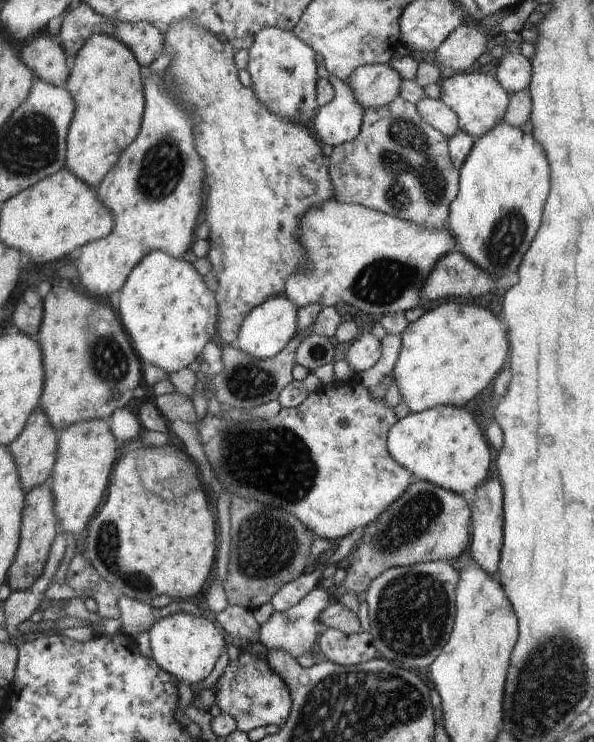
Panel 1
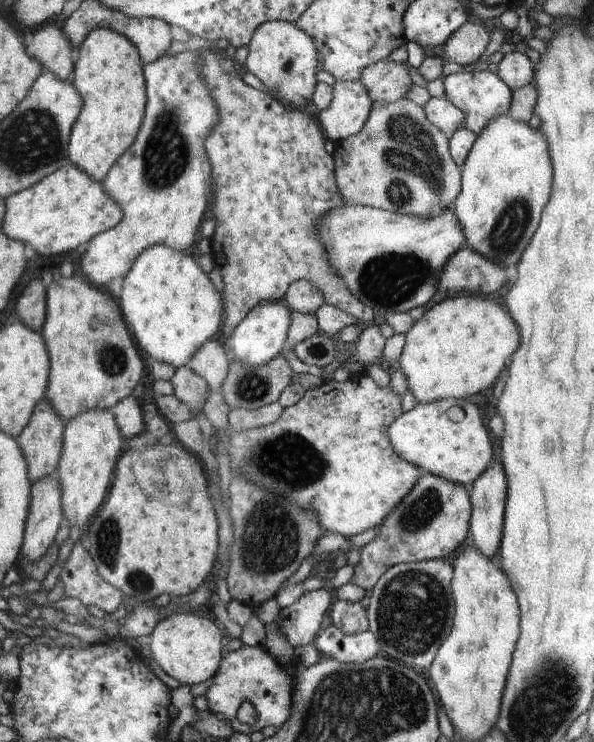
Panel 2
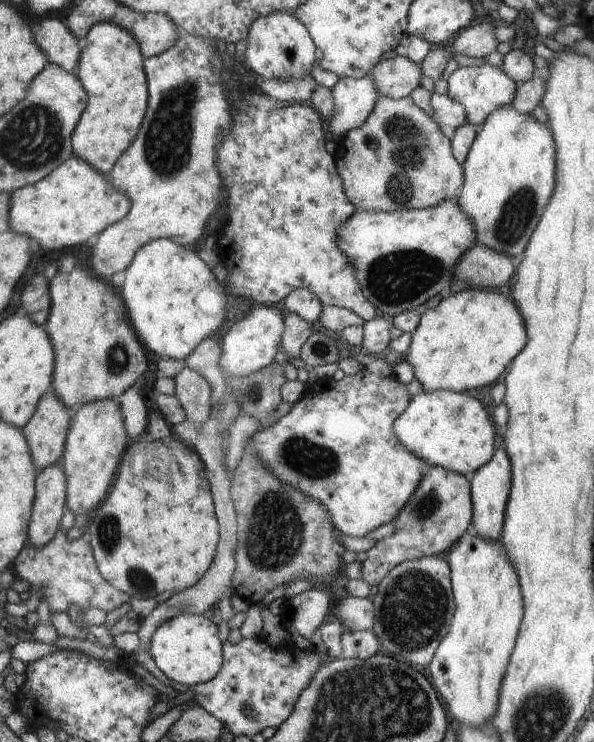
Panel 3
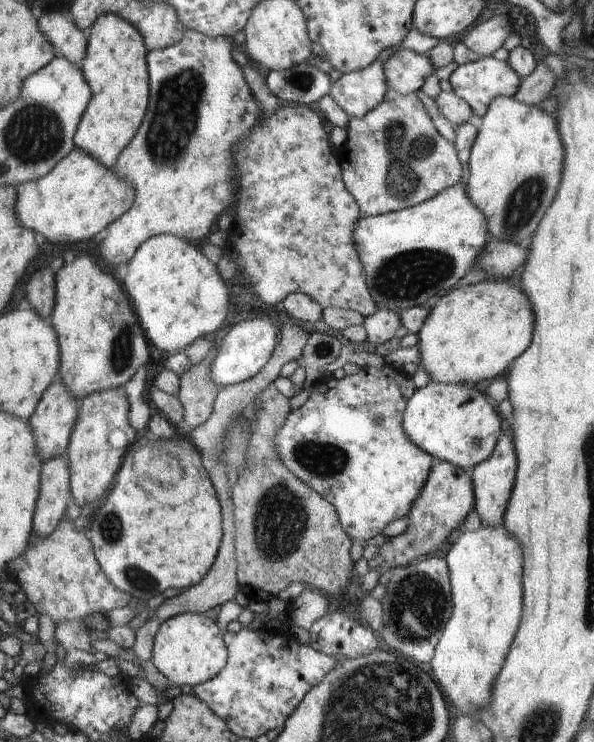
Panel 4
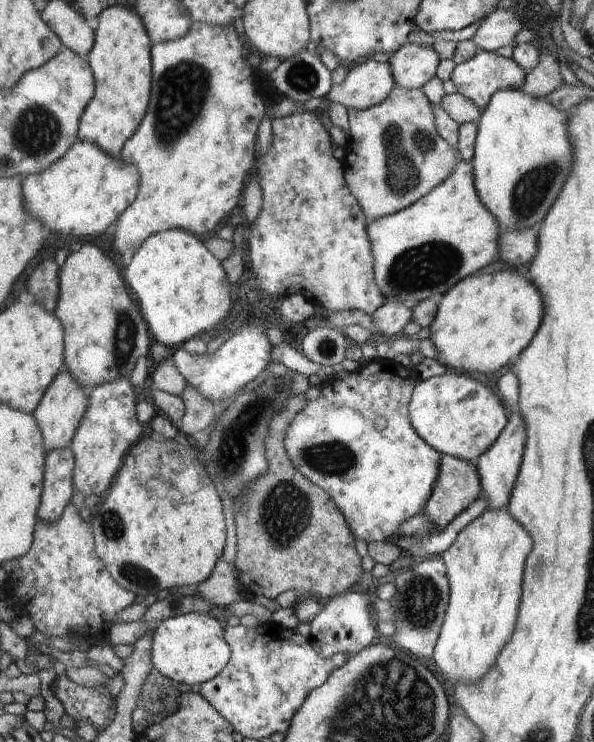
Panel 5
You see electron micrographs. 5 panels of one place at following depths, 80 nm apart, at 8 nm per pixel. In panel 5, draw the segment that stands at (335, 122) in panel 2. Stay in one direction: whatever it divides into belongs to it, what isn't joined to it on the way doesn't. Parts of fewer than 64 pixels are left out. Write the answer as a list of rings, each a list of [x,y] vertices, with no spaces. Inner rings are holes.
[[[368,59],[350,69],[344,82],[332,85],[327,98],[348,110],[366,110],[384,102],[394,87],[390,63]]]

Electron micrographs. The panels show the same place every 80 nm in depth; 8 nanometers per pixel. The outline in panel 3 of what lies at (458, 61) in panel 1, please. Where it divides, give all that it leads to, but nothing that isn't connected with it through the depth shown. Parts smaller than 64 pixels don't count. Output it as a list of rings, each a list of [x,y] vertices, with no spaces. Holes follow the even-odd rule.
[[[490,20],[482,24],[474,24],[460,30],[451,41],[450,50],[453,56],[470,56],[470,58],[486,59],[497,50],[499,41],[494,33],[494,24]]]

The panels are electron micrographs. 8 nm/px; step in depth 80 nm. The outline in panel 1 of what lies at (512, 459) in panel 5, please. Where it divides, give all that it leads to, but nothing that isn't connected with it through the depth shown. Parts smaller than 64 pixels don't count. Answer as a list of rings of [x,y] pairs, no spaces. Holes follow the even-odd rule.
[[[500,478],[484,480],[470,495],[471,531],[470,558],[490,576],[498,576],[498,564],[502,549],[504,490]]]

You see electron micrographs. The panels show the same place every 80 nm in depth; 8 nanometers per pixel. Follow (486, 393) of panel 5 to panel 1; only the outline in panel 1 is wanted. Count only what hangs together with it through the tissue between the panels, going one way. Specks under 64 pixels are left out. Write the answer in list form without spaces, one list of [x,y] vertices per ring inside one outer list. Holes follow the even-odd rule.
[[[436,406],[423,412],[412,412],[390,428],[387,442],[390,456],[404,466],[417,480],[432,482],[454,494],[469,496],[490,472],[491,444],[478,427],[474,412],[461,406]]]

